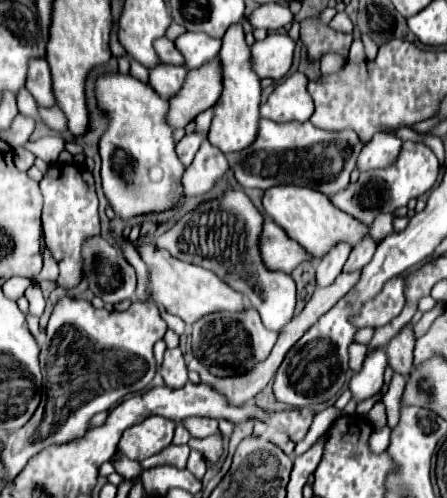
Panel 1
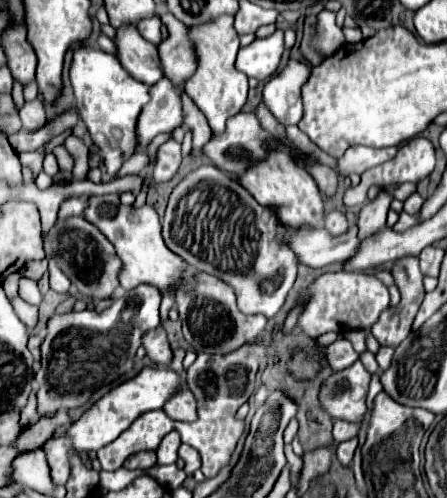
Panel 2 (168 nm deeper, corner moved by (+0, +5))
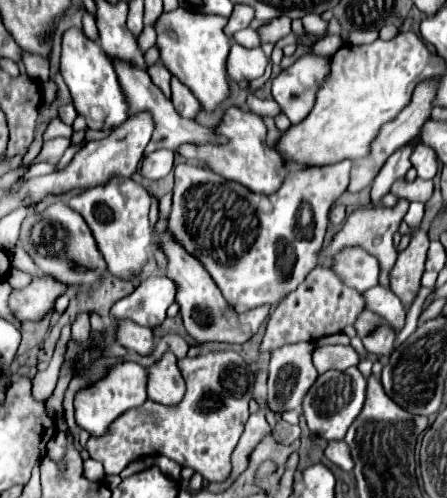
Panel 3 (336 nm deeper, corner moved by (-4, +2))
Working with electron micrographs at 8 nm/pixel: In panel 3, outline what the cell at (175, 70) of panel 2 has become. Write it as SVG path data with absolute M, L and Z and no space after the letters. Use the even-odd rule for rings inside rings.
M158 60L154 66L148 68L148 74L150 74L152 82L166 94L166 98L170 98L170 72L168 72L168 68Z

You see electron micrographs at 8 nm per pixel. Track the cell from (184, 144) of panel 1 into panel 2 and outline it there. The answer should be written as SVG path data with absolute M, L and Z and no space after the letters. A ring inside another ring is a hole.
M170 139L158 147L158 163L154 165L154 181L170 181L182 163L182 147L178 141Z

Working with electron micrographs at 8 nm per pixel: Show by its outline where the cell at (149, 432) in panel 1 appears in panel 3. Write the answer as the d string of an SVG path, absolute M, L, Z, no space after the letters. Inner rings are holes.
M206 352L198 354L196 358L182 358L178 360L178 368L182 372L182 378L186 382L186 394L178 406L158 406L158 402L146 400L142 406L136 406L134 410L126 410L126 414L120 414L110 424L110 434L104 434L104 438L90 436L86 442L86 450L90 458L104 464L106 474L120 474L132 460L144 458L144 456L168 456L180 466L190 466L196 472L200 472L208 482L222 482L228 478L232 470L232 452L244 432L244 424L248 420L248 402L252 398L254 388L254 374L252 368L246 364L246 360L232 352Z

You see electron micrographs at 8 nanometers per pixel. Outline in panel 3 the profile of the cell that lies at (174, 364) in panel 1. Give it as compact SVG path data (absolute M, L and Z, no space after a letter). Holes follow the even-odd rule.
M118 322L116 342L122 344L126 350L134 350L138 354L150 354L154 348L152 330L138 326L136 322Z

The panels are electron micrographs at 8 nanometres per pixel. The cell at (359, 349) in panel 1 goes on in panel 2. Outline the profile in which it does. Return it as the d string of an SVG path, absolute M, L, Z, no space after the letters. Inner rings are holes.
M338 339L334 345L328 345L328 353L326 353L326 361L332 369L346 369L350 367L354 361L358 361L358 353L354 351L352 343L348 339Z

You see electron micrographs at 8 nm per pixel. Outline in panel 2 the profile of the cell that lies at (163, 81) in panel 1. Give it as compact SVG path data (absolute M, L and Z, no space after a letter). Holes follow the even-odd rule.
M134 25L118 29L116 47L118 47L118 59L122 67L134 79L146 85L154 85L164 77L156 45L142 39Z

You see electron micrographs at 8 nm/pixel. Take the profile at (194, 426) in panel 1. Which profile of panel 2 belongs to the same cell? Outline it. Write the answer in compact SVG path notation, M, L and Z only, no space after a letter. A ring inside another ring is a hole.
M180 389L166 405L164 405L164 411L172 417L172 419L178 419L178 421L194 421L198 419L198 403L196 403L196 397L190 393L190 389Z

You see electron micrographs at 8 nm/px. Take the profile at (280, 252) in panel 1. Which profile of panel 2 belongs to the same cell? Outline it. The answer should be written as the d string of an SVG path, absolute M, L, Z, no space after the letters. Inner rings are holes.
M324 227L294 231L288 229L282 243L290 247L298 263L308 267L326 267L330 263L342 263L352 257L358 247L358 227L350 227L340 237L330 237Z

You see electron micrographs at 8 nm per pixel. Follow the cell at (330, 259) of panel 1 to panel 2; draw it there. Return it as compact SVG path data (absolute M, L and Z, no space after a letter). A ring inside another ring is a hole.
M330 211L326 215L326 231L332 235L332 237L338 237L342 233L348 231L348 221L344 217L342 211Z

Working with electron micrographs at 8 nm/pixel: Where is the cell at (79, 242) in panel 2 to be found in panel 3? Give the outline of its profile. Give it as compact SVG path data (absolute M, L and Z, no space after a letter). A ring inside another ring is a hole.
M54 202L44 212L28 214L22 220L18 244L30 254L34 264L44 274L54 276L60 282L78 284L78 286L80 284L92 286L92 284L98 284L104 276L106 262L104 262L104 258L96 246L96 240L94 240L90 228L86 226L84 218L78 212L74 212L70 206L66 206L64 202ZM74 264L84 266L86 272L74 272L74 268L72 268Z

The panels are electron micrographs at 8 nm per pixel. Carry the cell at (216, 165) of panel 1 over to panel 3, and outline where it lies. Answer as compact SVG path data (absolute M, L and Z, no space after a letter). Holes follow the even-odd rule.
M174 76L170 80L170 86L172 86L172 102L174 102L174 108L178 110L178 114L182 114L184 118L194 118L196 112L200 110L200 102L192 94L192 90L186 84L178 82L178 78L174 78Z

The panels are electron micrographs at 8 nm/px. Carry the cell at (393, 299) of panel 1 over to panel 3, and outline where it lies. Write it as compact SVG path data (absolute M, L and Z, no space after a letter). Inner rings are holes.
M316 266L306 280L286 298L282 298L266 320L266 332L258 346L258 354L268 350L296 344L296 342L316 342L322 336L336 334L346 326L354 326L358 314L364 310L364 298L354 288L348 288L340 278L326 266Z

